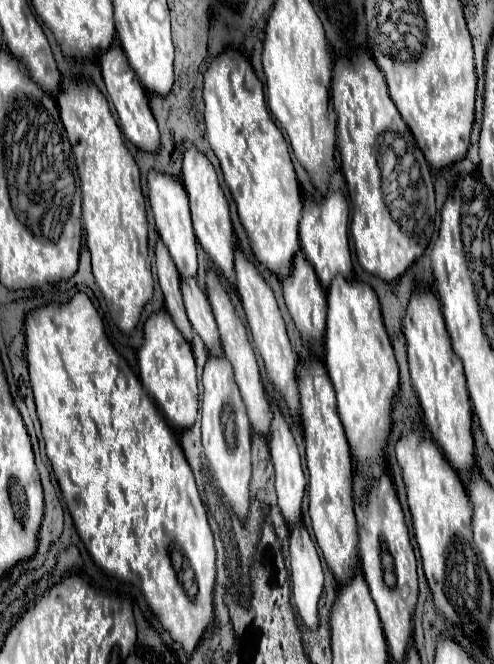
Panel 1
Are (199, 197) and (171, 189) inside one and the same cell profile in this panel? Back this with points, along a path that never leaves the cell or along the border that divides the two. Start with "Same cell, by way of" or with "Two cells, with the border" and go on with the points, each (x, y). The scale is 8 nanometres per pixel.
Two cells, with the border (181, 181), (189, 198), (194, 234), (196, 235), (200, 252)

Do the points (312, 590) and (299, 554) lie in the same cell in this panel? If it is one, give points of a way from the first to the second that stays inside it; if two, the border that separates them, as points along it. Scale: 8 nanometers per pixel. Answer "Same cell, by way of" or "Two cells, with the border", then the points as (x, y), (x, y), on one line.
Same cell, by way of (313, 584)

